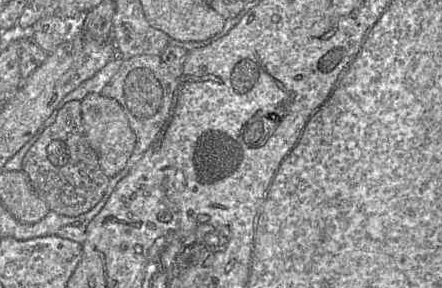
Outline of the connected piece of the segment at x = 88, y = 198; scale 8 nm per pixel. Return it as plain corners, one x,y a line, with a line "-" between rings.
71,101
59,111
53,124
42,132
25,155
22,171
49,210
59,214
78,216
101,201
110,178
102,171
97,154
86,138
80,101

